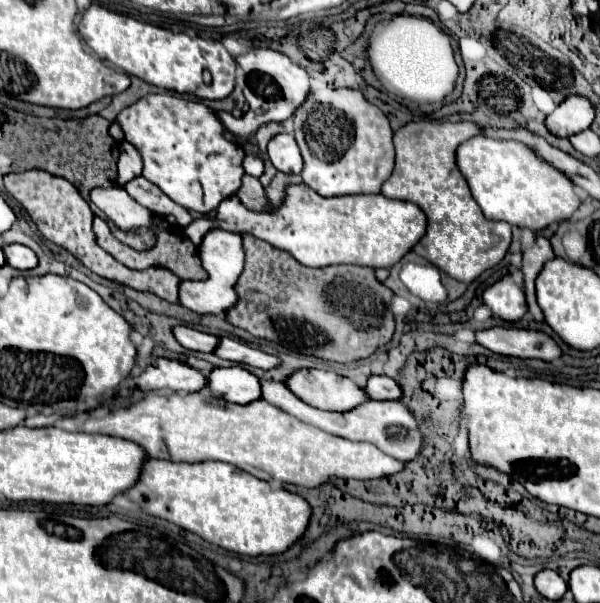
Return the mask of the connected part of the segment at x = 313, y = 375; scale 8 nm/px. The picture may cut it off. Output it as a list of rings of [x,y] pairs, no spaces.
[[[298,370],[286,386],[306,404],[330,412],[348,412],[370,400],[364,388],[332,370]]]

